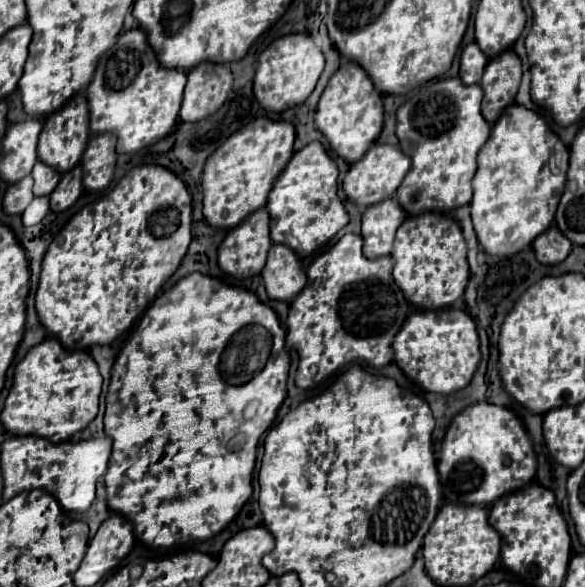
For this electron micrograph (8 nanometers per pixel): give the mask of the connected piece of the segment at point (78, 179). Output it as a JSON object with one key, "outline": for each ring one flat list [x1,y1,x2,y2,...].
{"outline":[[76,166,70,172,66,172,56,186,56,190,50,194,50,208,54,212,62,212,70,208,82,194,82,168]]}

